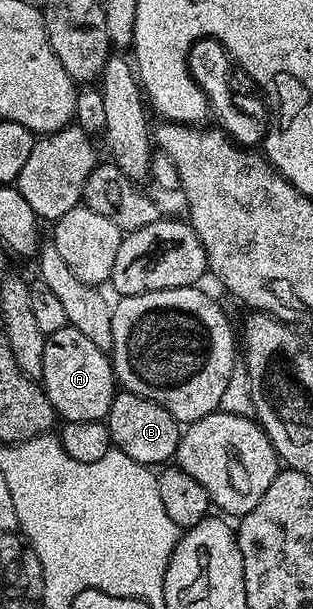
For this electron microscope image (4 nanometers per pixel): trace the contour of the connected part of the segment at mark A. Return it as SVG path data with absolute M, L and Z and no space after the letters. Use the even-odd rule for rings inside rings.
M67 325L48 335L43 348L43 376L39 379L54 411L69 424L92 424L108 419L115 393L115 375L110 355L95 348L83 332Z

